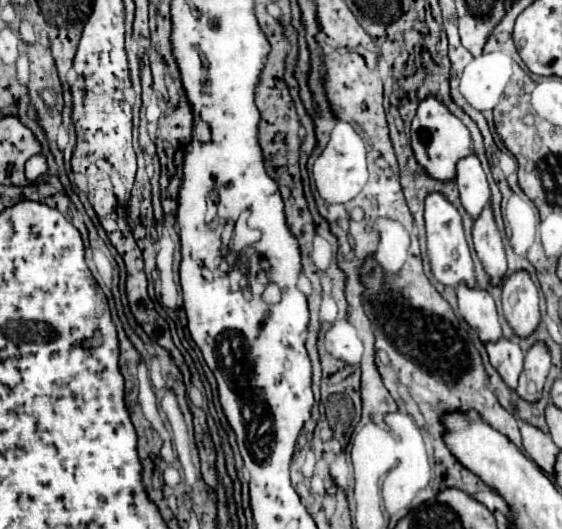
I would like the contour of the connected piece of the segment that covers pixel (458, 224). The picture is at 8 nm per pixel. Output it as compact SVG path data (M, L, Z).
M430 191L426 195L424 219L426 219L426 235L428 235L428 257L430 257L430 267L434 277L440 283L452 287L456 287L462 281L468 285L476 285L474 265L472 265L472 257L470 257L470 249L466 243L464 225L458 209L440 191Z

